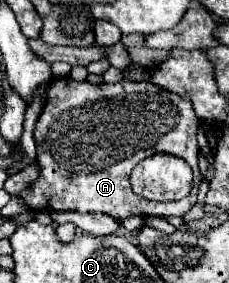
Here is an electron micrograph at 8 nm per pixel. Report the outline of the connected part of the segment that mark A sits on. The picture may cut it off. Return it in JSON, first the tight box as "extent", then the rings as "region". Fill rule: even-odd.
{"extent":[18,76,202,222],"region":[[[70,76],[52,78],[46,88],[46,104],[34,128],[34,140],[38,150],[36,164],[38,168],[42,168],[42,172],[38,174],[38,180],[18,196],[22,196],[22,200],[26,200],[30,208],[34,208],[34,212],[38,210],[102,212],[116,218],[118,222],[122,222],[128,216],[184,216],[196,204],[198,186],[202,182],[202,176],[198,170],[198,152],[200,152],[196,142],[198,128],[200,128],[200,120],[196,118],[188,98],[180,98],[150,82],[122,80],[118,84],[90,84],[88,80],[76,82]],[[160,152],[174,154],[186,160],[194,172],[194,188],[190,196],[186,196],[180,202],[150,202],[142,196],[136,196],[130,188],[132,168],[140,160]]]}

